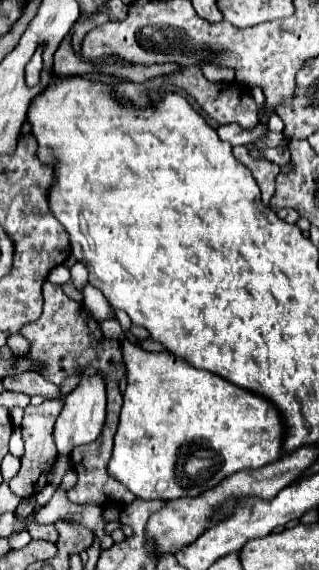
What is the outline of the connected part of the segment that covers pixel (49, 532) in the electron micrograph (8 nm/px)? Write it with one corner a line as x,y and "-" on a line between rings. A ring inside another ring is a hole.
28,524
28,532
32,538
40,538
40,540
48,540
48,542
56,542
58,532
52,524

